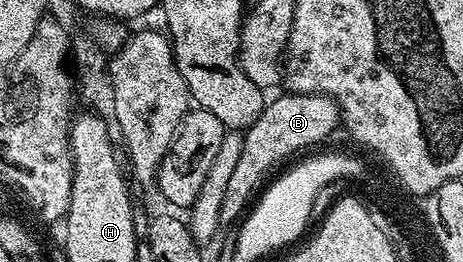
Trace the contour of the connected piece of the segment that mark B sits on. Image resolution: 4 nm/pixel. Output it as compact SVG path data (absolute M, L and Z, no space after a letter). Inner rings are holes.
M293 92L283 95L277 100L269 99L259 118L244 132L242 155L234 165L234 171L222 201L221 221L228 222L236 219L239 221L242 213L253 203L254 197L273 175L272 168L278 167L287 156L292 156L303 148L312 148L315 144L322 143L336 127L338 129L341 127L340 107L330 97L317 92L314 94Z

